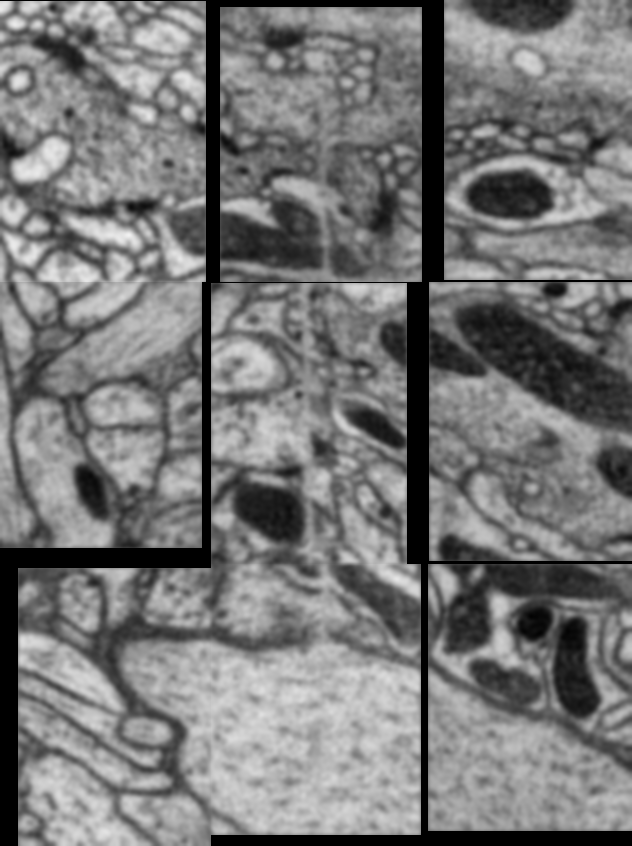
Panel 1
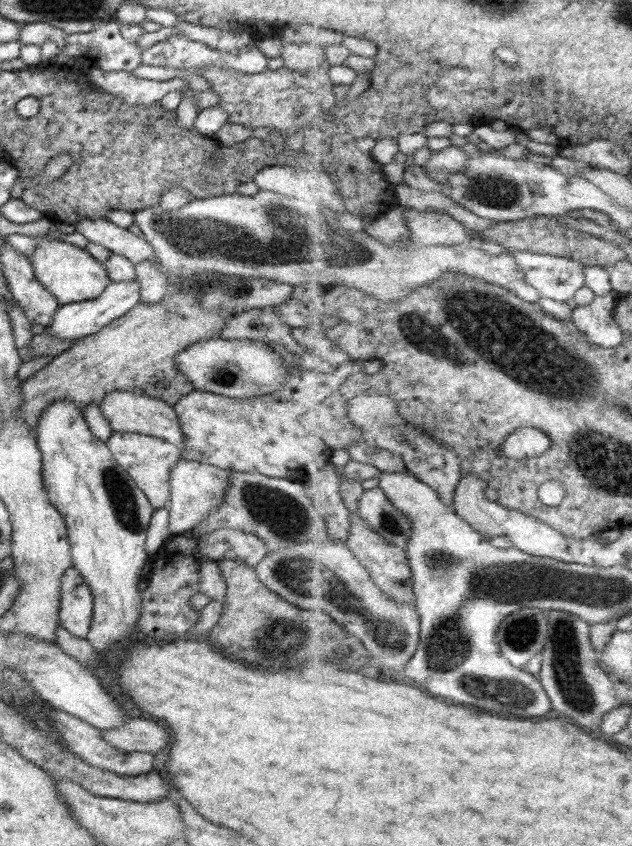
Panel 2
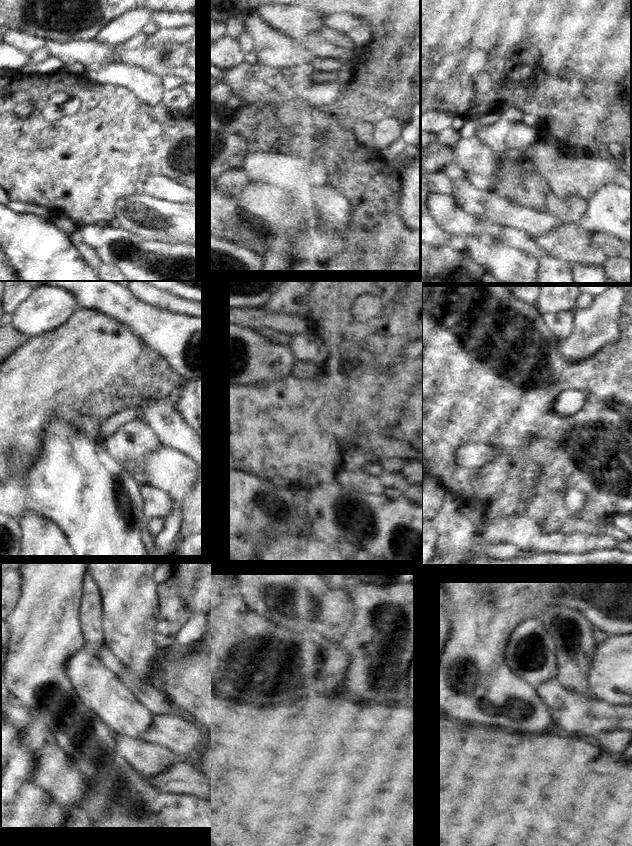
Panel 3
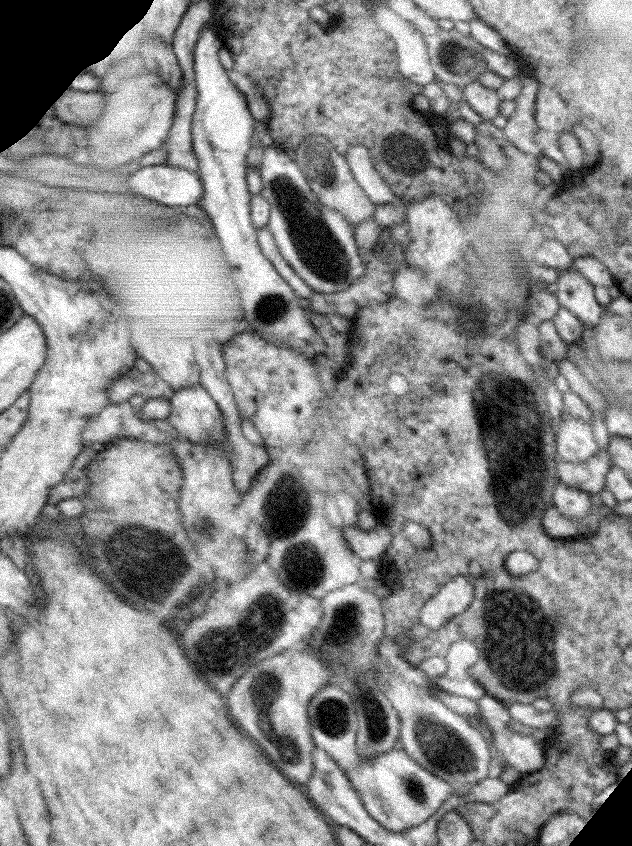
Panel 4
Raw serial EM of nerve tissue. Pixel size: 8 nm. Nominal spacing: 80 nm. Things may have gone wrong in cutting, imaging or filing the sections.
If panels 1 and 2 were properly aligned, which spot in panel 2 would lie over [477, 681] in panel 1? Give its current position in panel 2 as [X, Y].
[466, 694]

